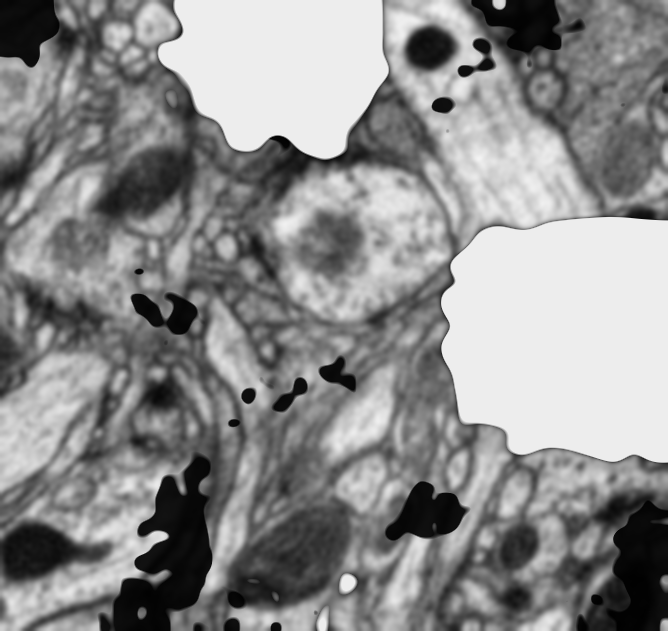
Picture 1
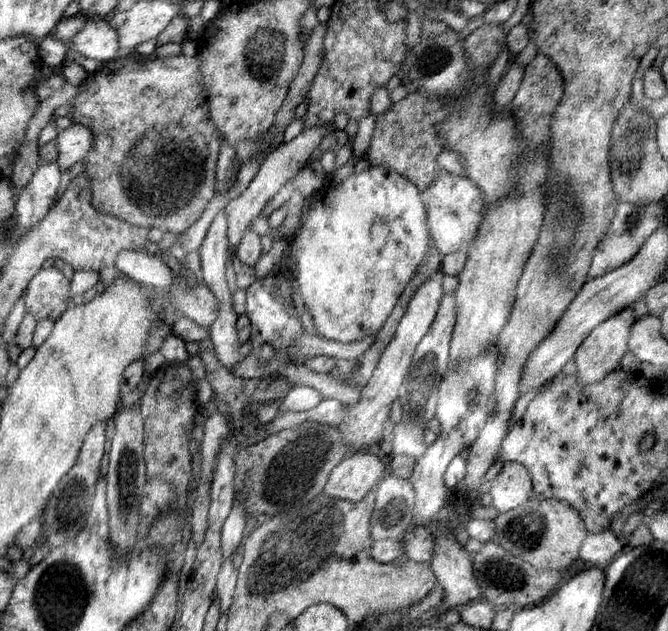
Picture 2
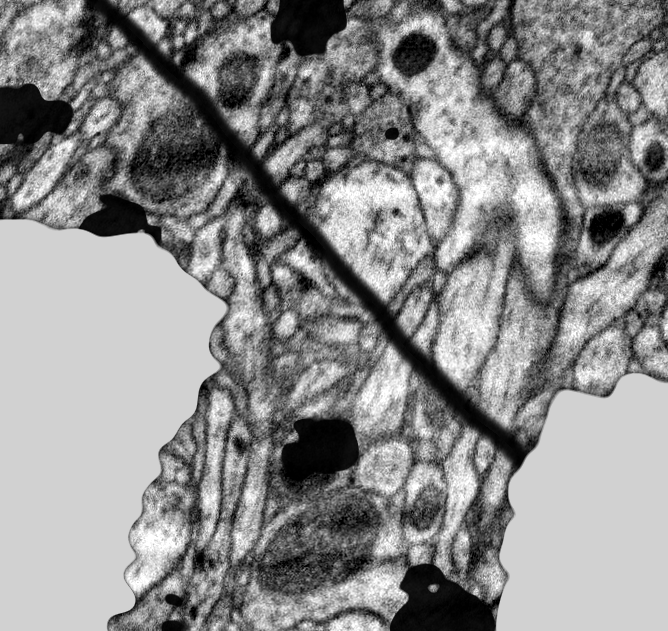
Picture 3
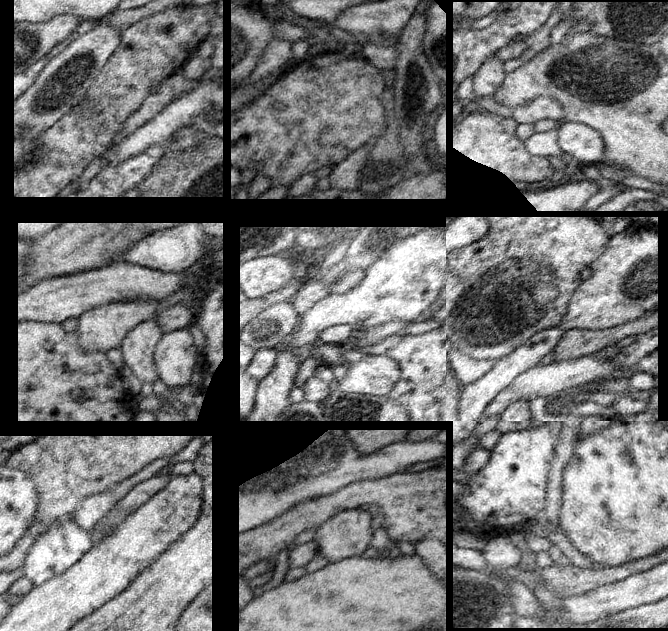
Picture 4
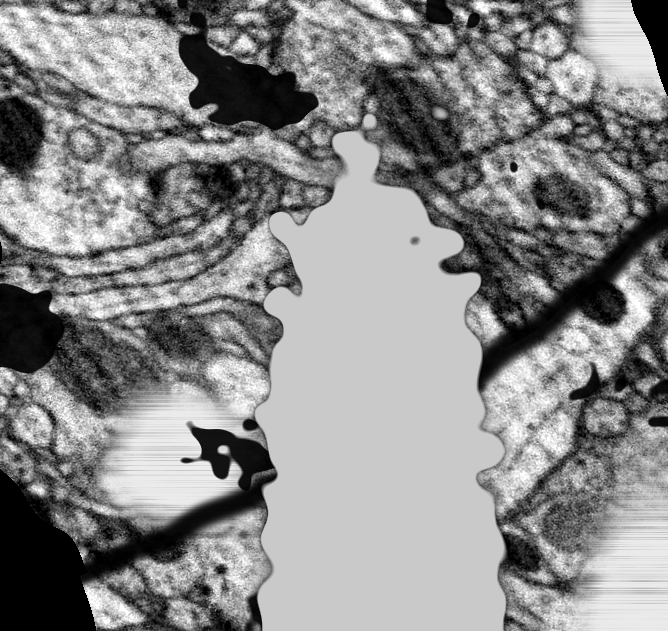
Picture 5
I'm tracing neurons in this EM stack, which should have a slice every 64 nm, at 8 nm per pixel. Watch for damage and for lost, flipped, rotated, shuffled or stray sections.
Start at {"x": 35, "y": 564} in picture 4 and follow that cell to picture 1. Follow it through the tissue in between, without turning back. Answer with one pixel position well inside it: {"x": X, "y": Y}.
{"x": 431, "y": 170}

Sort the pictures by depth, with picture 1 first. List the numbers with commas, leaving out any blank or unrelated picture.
1, 5, 3, 2, 4

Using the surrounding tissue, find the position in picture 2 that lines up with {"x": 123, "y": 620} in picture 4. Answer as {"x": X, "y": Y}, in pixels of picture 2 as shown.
{"x": 567, "y": 232}

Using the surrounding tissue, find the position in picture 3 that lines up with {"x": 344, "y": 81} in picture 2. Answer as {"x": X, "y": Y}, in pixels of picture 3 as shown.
{"x": 322, "y": 90}

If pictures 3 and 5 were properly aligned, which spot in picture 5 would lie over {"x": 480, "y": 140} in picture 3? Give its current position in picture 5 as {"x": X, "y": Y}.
{"x": 536, "y": 397}

